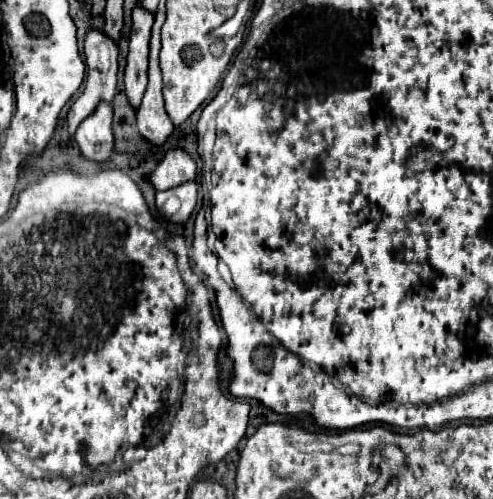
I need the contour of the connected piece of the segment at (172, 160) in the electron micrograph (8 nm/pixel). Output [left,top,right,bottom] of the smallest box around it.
[151,149,197,191]

